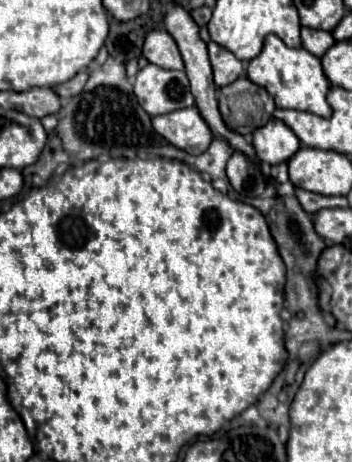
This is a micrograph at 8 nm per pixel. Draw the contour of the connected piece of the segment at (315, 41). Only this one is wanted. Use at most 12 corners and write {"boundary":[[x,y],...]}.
{"boundary":[[302,27],[302,47],[322,57],[334,37],[328,31]]}

